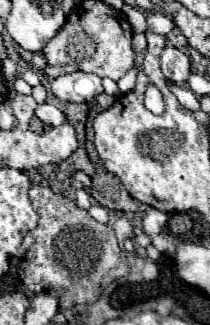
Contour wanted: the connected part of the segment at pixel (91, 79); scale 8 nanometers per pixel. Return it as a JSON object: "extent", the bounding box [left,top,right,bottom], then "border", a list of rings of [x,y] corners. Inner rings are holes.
{"extent":[51,71,103,101],"border":[[[75,71],[69,75],[61,75],[51,81],[51,91],[61,101],[95,101],[99,93],[103,93],[101,77],[93,73]]]}

